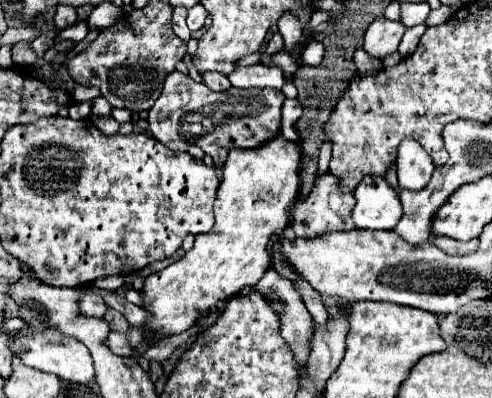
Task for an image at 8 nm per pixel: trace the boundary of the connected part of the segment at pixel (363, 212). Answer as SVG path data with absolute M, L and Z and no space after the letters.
M365 176L355 188L355 198L353 220L357 228L393 230L403 216L399 194L383 176Z

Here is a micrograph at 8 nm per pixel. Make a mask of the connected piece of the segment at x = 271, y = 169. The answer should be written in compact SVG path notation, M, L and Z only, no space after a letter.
M283 138L275 142L255 148L255 150L231 150L223 168L223 180L217 190L215 200L215 226L211 232L195 238L195 246L171 266L151 274L145 278L141 288L143 302L141 306L151 312L151 320L145 324L151 338L167 338L173 334L181 334L189 330L203 314L221 304L223 300L235 296L243 288L253 288L261 276L271 268L271 254L267 252L267 244L273 234L283 232L289 224L289 208L297 202L299 194L299 162L301 152L299 144L289 144Z

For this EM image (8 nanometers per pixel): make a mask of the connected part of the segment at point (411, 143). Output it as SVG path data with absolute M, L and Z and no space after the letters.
M411 138L403 140L397 148L397 176L399 186L407 190L421 190L431 180L435 166L431 156Z

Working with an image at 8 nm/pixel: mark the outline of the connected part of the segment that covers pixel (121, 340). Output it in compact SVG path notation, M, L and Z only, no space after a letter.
M111 332L111 334L107 334L107 348L111 348L111 352L117 354L117 356L129 356L129 354L133 352L133 350L129 348L129 344L127 344L125 334L121 334L121 332Z

